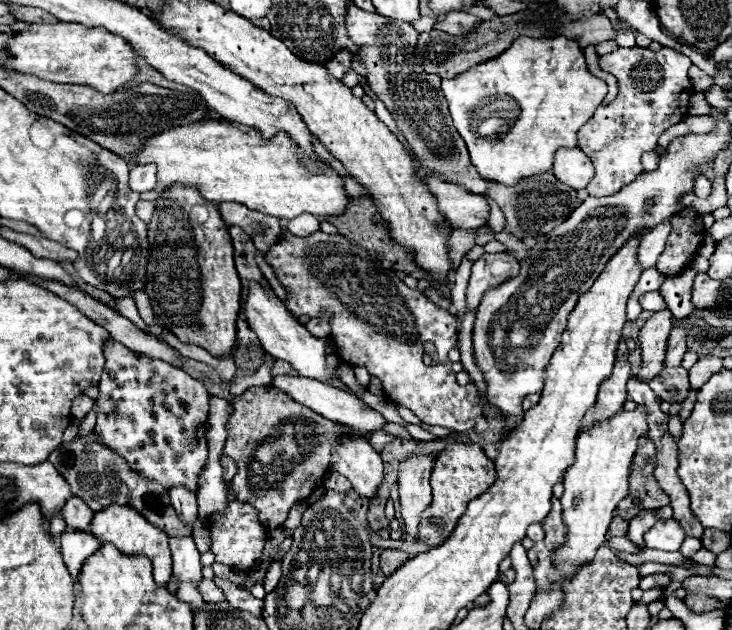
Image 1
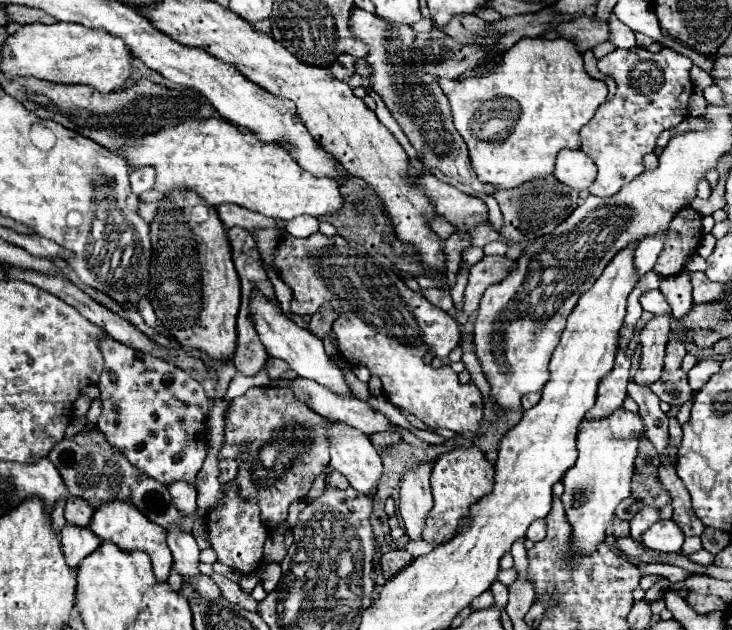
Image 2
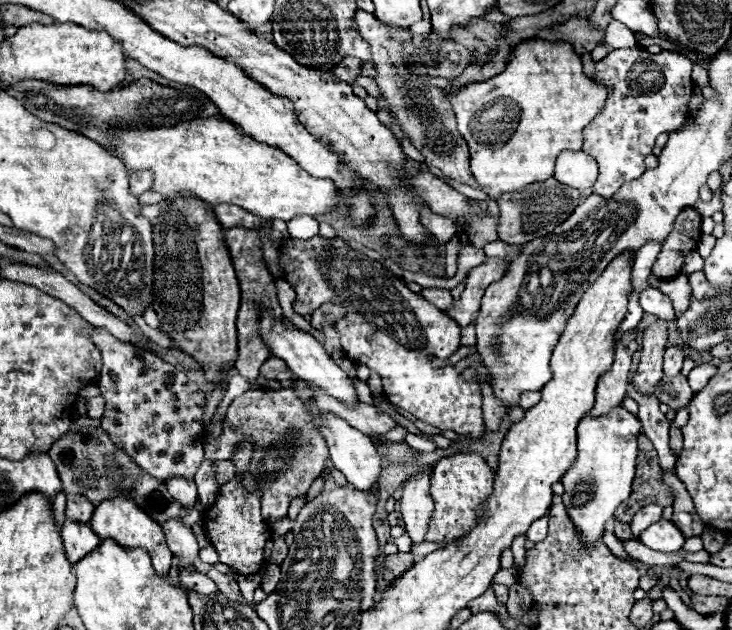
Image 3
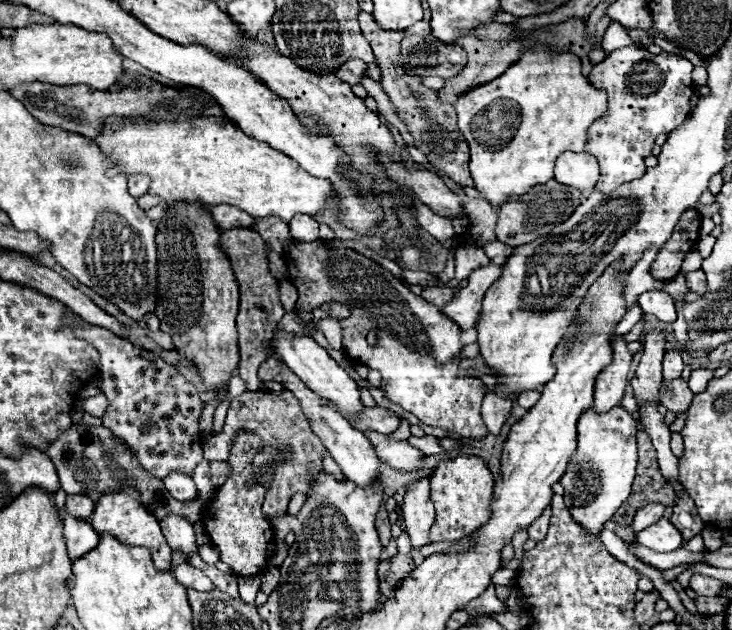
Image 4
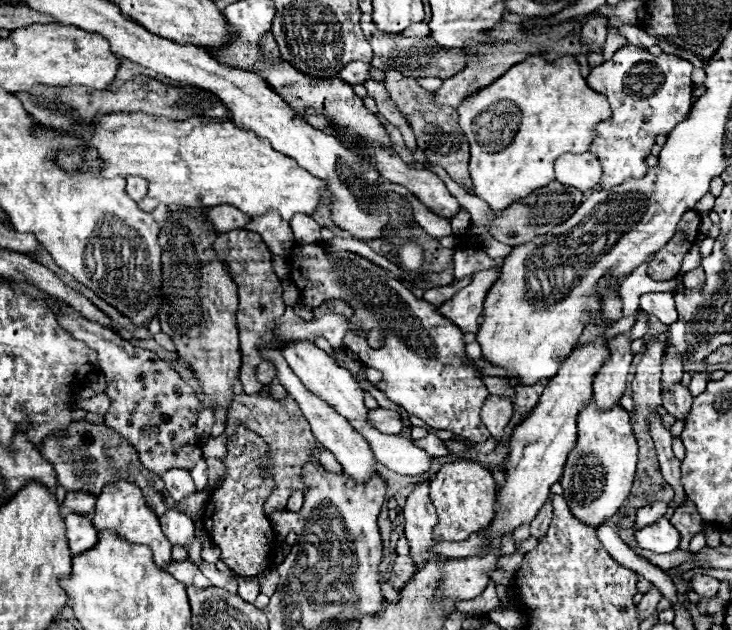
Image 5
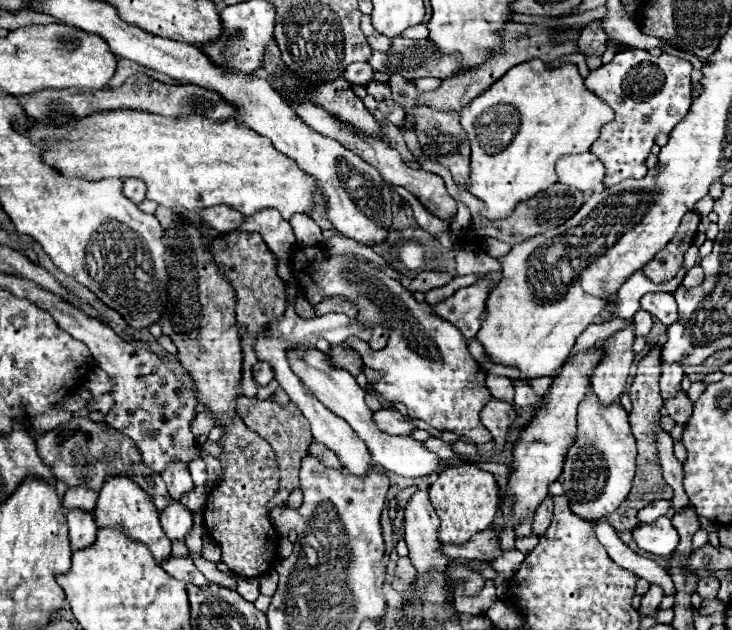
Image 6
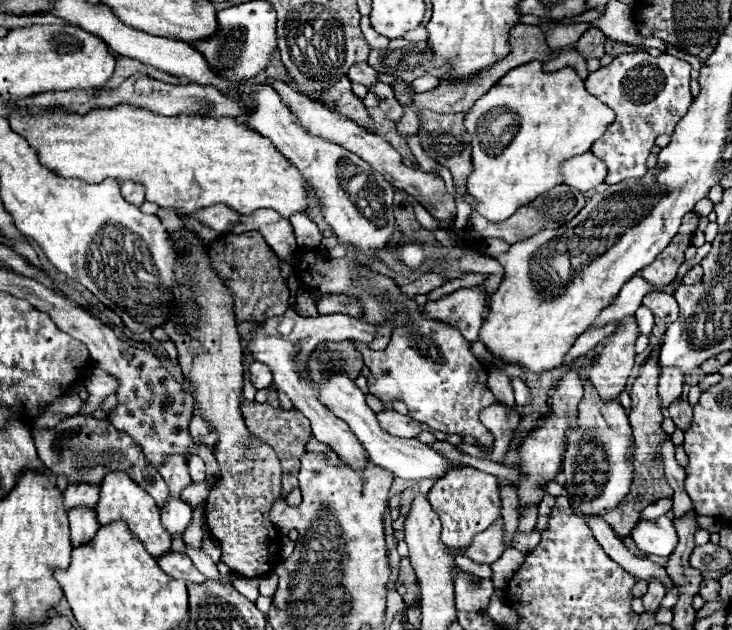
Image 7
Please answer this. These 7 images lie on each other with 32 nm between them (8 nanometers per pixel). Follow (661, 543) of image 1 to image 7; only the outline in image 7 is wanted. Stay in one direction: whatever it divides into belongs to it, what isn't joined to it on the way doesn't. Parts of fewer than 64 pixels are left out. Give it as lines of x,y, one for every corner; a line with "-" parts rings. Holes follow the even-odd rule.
656,518
652,522
640,520
636,528
630,532
634,542
644,554
654,554
654,556
670,556
672,550
678,544
678,534
672,524
672,520

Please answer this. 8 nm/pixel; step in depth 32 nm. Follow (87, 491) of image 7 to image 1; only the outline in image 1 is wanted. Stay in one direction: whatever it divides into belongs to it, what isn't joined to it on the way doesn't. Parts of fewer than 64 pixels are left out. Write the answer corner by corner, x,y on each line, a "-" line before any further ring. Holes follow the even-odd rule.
72,496
62,508
62,518
68,530
88,530
86,526
90,526
92,516
94,512
84,504
82,498
76,498
76,496

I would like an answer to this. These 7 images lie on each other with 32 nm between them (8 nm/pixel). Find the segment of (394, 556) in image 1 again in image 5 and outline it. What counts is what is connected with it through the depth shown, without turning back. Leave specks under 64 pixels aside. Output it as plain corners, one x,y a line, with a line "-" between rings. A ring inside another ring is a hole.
398,554
396,560
394,560
394,566
392,566
392,572
390,572
388,582
390,582
396,590
400,590
400,588
412,578
414,572
416,572
416,566
414,566
412,558

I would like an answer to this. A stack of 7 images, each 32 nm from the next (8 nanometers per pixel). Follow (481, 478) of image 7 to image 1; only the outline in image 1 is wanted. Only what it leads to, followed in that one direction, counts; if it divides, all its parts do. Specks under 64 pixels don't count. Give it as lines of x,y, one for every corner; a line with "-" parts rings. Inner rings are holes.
448,442
446,448
438,454
432,468
432,504
422,512
422,520
418,524
418,540
428,546
442,544
454,532
458,518
466,512
468,502
484,494
494,484
494,478
494,462
486,458
484,450
478,444

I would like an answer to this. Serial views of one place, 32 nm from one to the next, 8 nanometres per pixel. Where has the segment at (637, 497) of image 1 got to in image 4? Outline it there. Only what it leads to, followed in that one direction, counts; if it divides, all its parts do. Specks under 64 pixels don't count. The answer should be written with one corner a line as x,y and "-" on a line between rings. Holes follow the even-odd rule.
642,426
638,428
636,438
638,438
638,468
636,468
636,478
632,484
632,494
616,510
616,514
612,518
614,522
618,522
622,526
630,526
636,510
640,510
642,506
648,506
652,502
672,506
676,500
674,488
668,486
668,482
664,482
664,476
660,474
656,450
654,450
648,434
642,430

